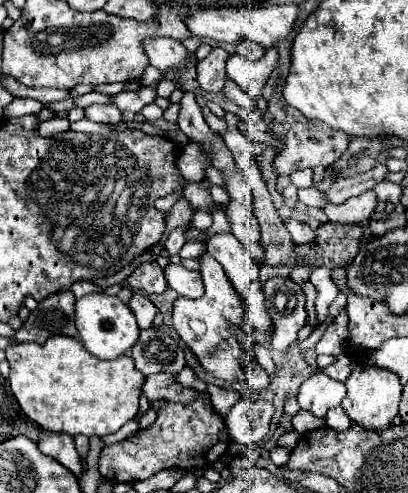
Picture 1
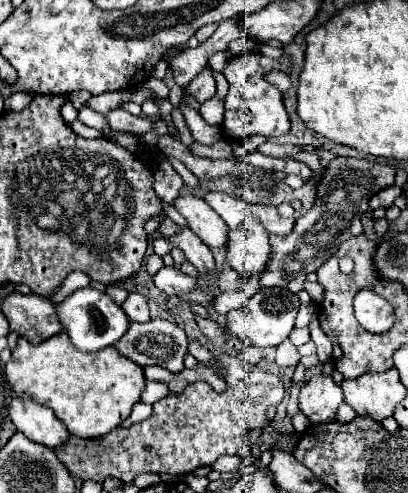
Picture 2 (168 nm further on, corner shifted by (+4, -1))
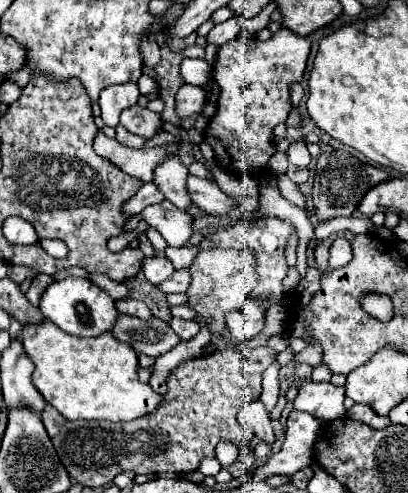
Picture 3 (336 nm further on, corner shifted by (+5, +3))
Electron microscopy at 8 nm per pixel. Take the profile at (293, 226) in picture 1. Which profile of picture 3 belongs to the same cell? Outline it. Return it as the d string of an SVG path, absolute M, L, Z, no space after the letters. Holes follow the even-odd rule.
M189 174L189 178L187 178L187 190L189 190L191 202L213 216L227 214L231 210L231 206L235 204L235 200L231 196L223 194L215 182L209 182L209 180L193 176L193 174Z

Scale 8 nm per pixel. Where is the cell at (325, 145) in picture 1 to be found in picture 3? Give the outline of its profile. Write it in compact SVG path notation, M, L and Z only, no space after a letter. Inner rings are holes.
M205 250L197 256L197 260L191 264L191 284L185 292L187 306L197 312L195 322L209 324L211 334L221 334L225 328L225 314L235 308L243 308L247 296L257 284L257 270L255 266L255 254L243 252L243 250Z

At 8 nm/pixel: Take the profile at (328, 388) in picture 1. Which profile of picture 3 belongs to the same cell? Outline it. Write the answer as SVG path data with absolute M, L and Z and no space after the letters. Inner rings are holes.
M303 382L299 386L299 394L293 402L295 410L309 412L317 420L337 420L345 416L345 388L333 386L331 382Z

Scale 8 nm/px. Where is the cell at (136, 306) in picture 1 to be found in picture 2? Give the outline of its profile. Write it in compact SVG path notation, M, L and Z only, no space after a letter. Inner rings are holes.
M130 292L126 302L122 304L124 312L132 322L148 322L150 320L150 308L148 308L148 298L136 292Z

